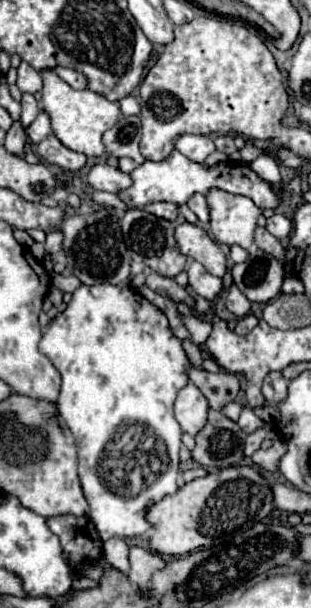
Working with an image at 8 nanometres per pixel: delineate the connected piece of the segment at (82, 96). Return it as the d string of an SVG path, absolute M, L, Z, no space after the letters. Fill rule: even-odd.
M50 69L42 71L42 81L44 81L44 89L42 89L40 109L50 117L52 133L68 149L84 153L86 157L104 155L106 151L104 151L102 135L110 127L114 127L114 123L120 119L118 103L108 103L108 99L102 99L102 95L94 95L94 91L90 89L76 91L66 81L62 81L58 75L54 75Z

